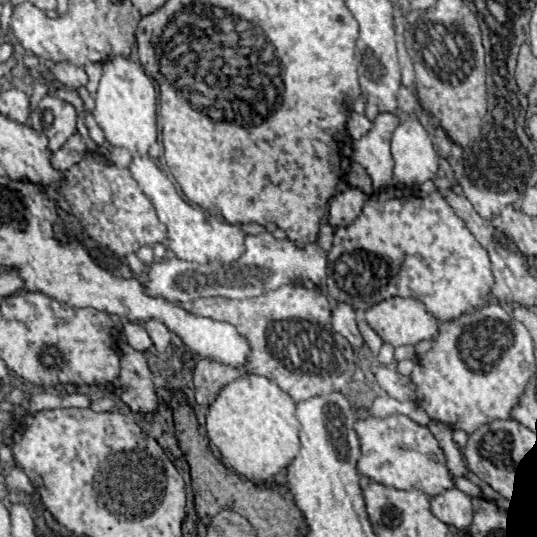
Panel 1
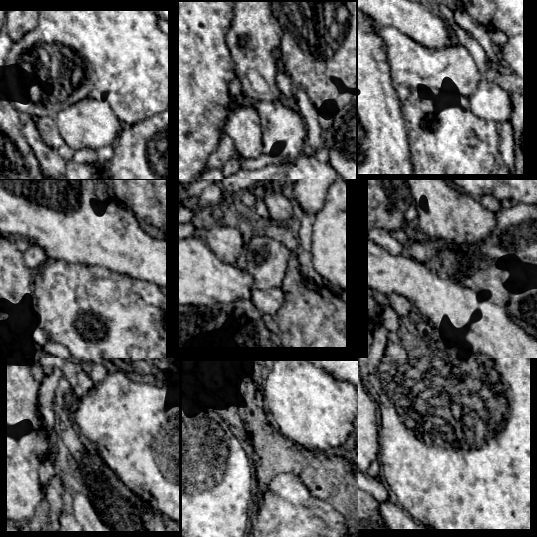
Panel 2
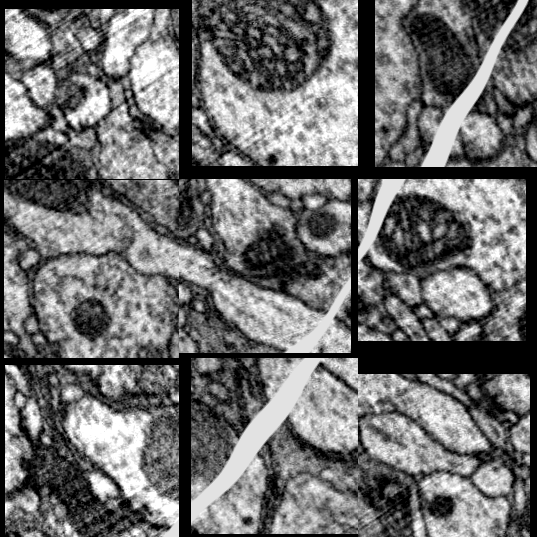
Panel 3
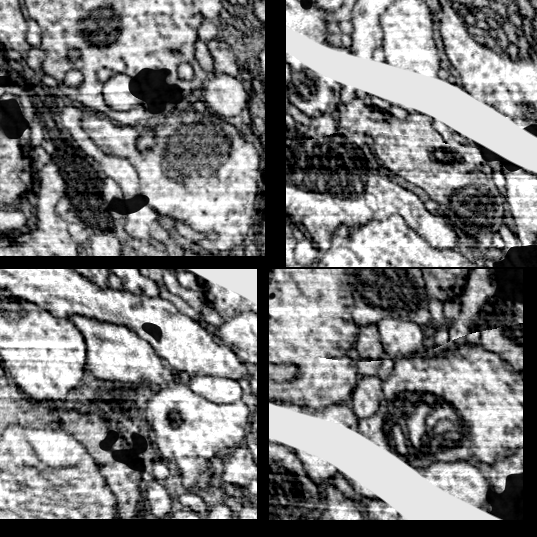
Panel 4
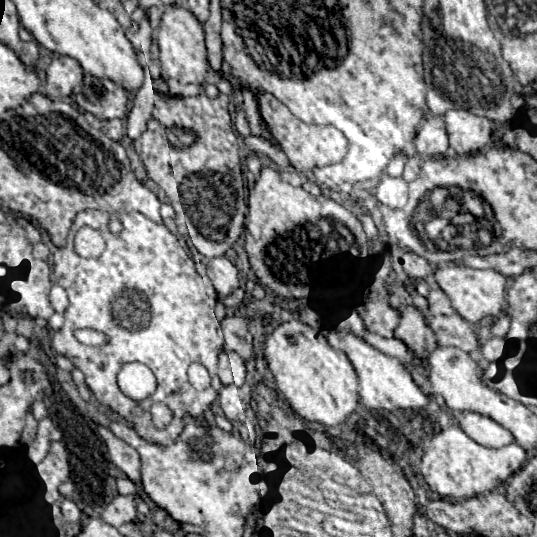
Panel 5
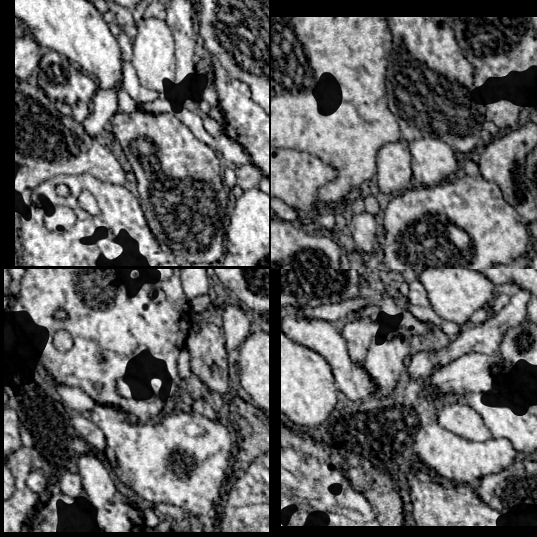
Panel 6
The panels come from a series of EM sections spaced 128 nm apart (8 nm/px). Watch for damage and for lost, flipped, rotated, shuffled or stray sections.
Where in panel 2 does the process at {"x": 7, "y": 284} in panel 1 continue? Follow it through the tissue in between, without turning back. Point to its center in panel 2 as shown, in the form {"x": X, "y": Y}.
{"x": 34, "y": 258}

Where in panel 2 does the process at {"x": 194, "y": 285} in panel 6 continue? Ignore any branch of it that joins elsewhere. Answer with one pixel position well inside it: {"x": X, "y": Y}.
{"x": 400, "y": 305}

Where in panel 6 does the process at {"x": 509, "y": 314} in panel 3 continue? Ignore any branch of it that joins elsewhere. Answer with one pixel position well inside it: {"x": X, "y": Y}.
{"x": 535, "y": 350}

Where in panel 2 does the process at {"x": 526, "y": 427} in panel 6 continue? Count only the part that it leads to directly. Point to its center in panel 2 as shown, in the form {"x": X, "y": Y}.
{"x": 41, "y": 189}

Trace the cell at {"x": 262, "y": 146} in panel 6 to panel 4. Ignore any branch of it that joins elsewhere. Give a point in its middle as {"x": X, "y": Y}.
{"x": 281, "y": 373}

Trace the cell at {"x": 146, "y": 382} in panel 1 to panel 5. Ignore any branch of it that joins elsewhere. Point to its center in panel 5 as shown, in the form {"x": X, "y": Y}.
{"x": 238, "y": 338}

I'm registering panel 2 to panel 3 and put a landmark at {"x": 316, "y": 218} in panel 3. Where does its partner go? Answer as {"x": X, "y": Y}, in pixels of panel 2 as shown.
{"x": 520, "y": 223}

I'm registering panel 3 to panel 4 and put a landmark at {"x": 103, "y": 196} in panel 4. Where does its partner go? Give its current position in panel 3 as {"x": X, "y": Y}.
{"x": 93, "y": 493}

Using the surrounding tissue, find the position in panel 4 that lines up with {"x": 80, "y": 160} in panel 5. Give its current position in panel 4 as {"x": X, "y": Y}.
{"x": 326, "y": 159}

